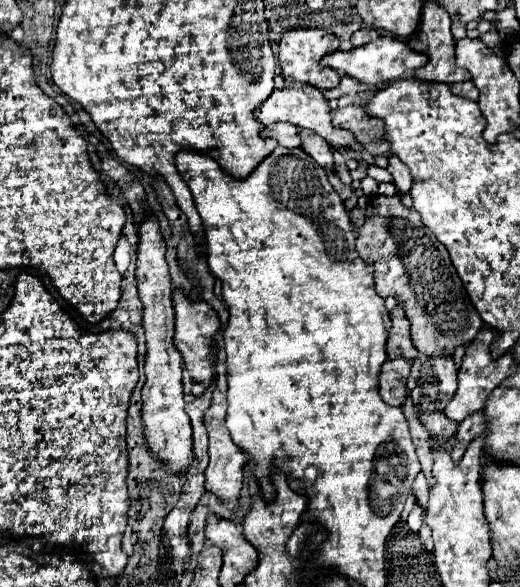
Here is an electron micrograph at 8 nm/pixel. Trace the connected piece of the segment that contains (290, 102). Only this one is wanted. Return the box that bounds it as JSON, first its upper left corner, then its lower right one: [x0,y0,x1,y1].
[255,84,359,150]

